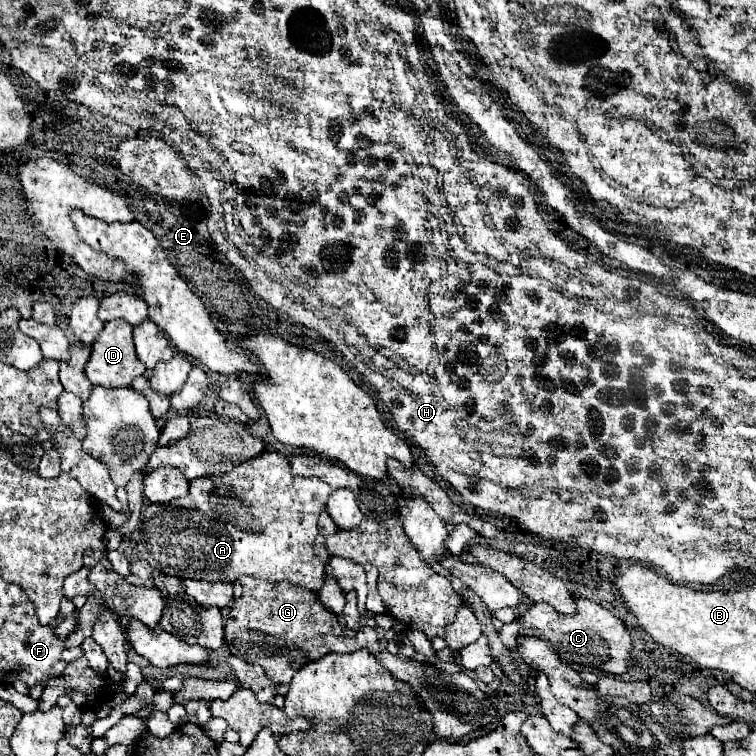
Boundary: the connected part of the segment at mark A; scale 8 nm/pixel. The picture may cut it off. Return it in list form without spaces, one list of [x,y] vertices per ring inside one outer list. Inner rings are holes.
[[[266,450],[262,452],[260,456],[256,458],[250,458],[238,466],[234,466],[232,472],[226,472],[226,474],[220,474],[220,476],[204,476],[204,478],[196,478],[190,482],[190,494],[184,496],[184,498],[176,498],[168,504],[148,504],[144,510],[142,510],[142,516],[140,516],[140,522],[136,526],[136,530],[132,532],[132,540],[136,542],[136,552],[142,560],[152,560],[148,564],[152,564],[154,568],[158,568],[160,572],[164,574],[170,574],[170,576],[178,576],[178,578],[196,578],[196,580],[220,580],[220,582],[234,582],[238,576],[256,576],[256,578],[262,578],[262,580],[288,580],[296,586],[302,586],[306,590],[312,590],[312,592],[318,592],[324,584],[324,578],[326,578],[326,572],[324,572],[324,564],[320,562],[320,558],[316,556],[314,552],[314,540],[318,536],[318,516],[320,516],[320,510],[326,506],[326,500],[330,496],[332,488],[322,482],[322,480],[316,480],[316,478],[300,478],[300,476],[292,476],[290,472],[290,462],[284,454],[276,452],[276,450]]]

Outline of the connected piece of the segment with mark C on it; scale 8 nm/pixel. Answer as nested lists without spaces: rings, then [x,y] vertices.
[[[578,598],[576,600],[576,614],[574,616],[566,616],[556,612],[550,604],[534,604],[526,614],[520,616],[520,620],[514,620],[512,624],[506,624],[500,630],[502,642],[512,648],[514,640],[518,634],[524,634],[526,628],[538,628],[538,634],[548,640],[558,654],[572,664],[580,664],[580,666],[594,666],[602,672],[608,674],[624,674],[630,668],[630,656],[632,656],[632,640],[630,634],[626,630],[626,626],[612,616],[608,610],[604,610],[600,604],[586,600],[586,598]]]

